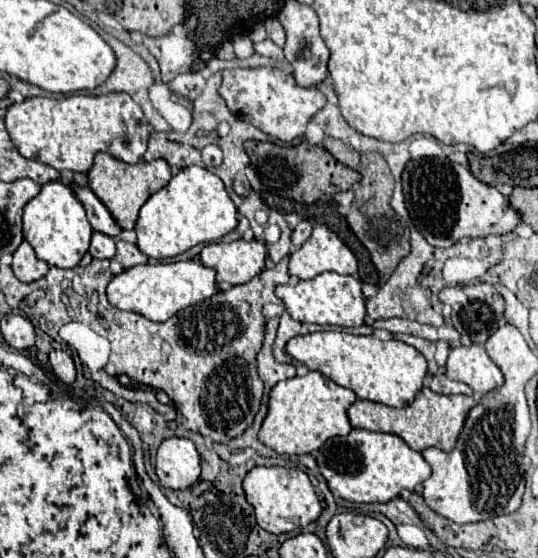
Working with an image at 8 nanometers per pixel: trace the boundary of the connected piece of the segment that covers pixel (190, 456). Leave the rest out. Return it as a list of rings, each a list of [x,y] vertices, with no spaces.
[[[164,439],[156,453],[156,475],[162,487],[188,489],[200,477],[200,459],[190,439]]]

